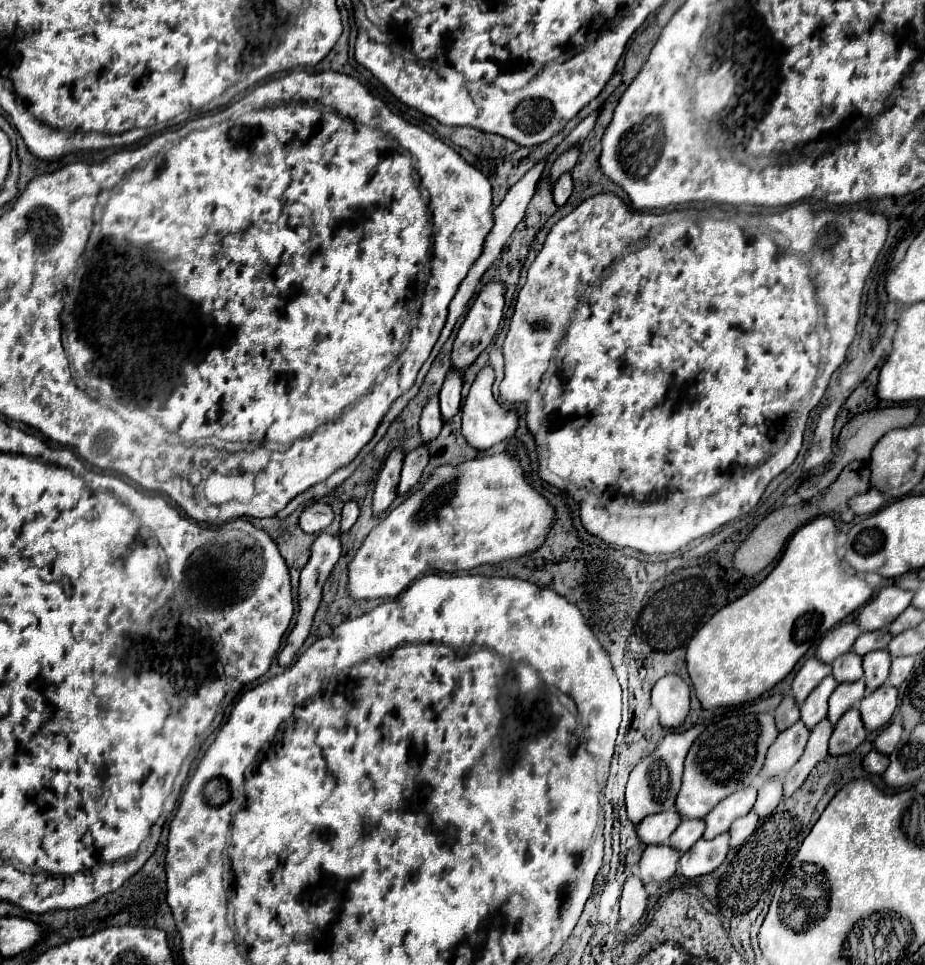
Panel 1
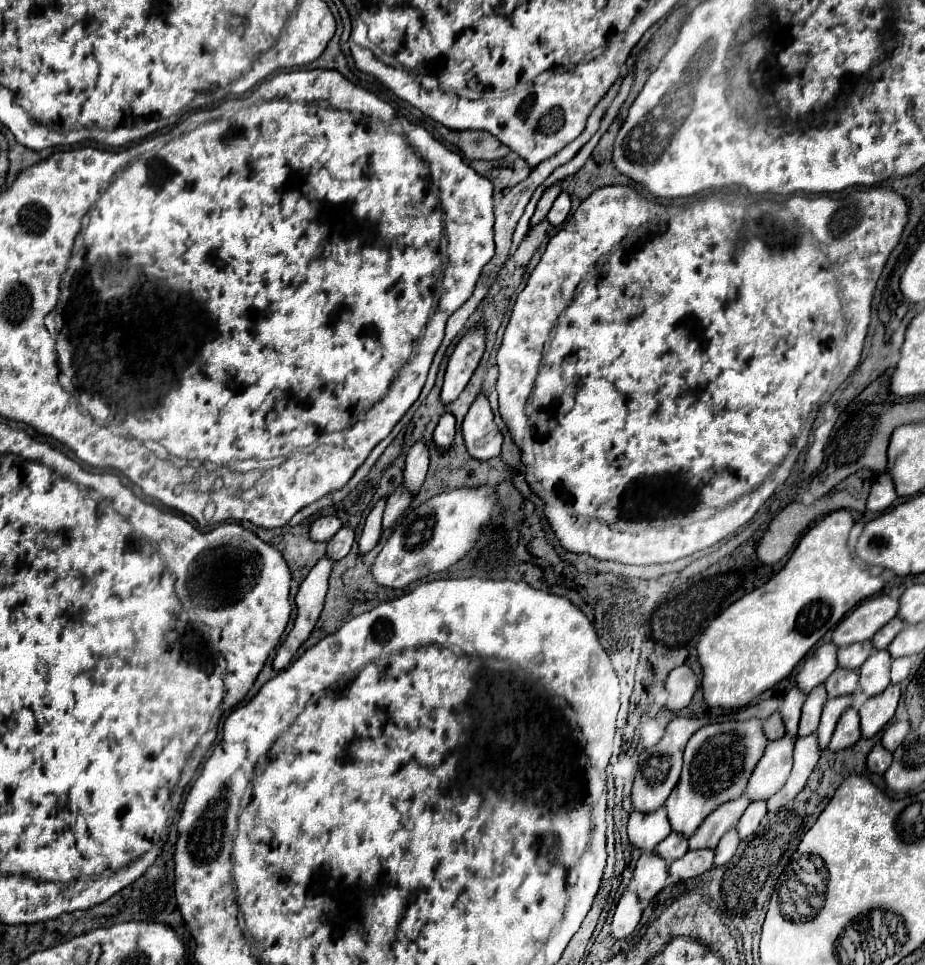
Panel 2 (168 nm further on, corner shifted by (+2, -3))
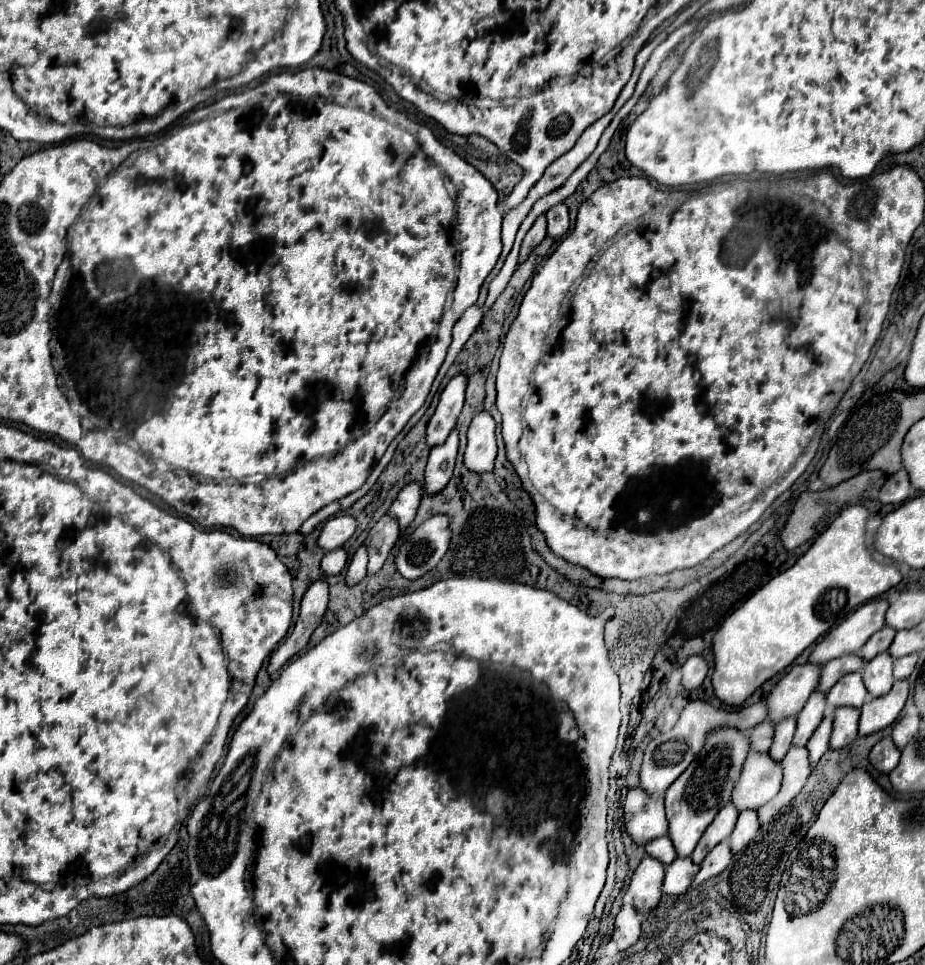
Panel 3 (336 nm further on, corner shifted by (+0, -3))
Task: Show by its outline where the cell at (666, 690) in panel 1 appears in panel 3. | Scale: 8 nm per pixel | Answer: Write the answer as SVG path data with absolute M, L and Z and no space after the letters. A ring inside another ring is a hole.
M689 656L687 662L681 666L681 672L683 672L683 688L685 690L695 690L703 684L705 676L707 676L707 660L703 656Z

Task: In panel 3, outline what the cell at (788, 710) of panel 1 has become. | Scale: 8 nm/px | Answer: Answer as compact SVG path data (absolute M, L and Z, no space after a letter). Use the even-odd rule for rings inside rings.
M761 722L759 726L755 726L749 732L749 742L751 742L751 750L755 752L769 752L771 744L773 744L773 724L771 722Z

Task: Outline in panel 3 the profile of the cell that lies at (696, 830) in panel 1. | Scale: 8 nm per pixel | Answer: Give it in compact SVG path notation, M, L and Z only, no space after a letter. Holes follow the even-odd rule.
M661 836L661 838L655 838L655 840L647 842L645 844L645 852L649 856L657 858L659 862L663 862L665 866L669 866L677 858L677 854L675 854L675 850L671 846L671 840L667 836Z

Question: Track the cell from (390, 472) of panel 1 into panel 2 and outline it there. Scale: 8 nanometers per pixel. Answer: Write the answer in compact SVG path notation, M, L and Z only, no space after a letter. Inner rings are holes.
M381 498L381 500L373 506L373 510L369 512L369 516L367 516L367 522L365 522L365 526L363 526L363 536L361 536L361 540L359 540L359 550L361 550L361 554L363 554L363 552L369 552L369 550L377 544L377 540L379 540L379 536L381 536L381 530L383 530L381 522L383 522L385 502L387 502L387 498Z

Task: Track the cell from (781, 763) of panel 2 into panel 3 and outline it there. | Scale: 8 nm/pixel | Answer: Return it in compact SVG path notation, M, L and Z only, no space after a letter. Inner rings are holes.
M769 754L747 756L741 776L735 784L731 802L737 810L759 810L773 800L781 788L781 764L773 762Z

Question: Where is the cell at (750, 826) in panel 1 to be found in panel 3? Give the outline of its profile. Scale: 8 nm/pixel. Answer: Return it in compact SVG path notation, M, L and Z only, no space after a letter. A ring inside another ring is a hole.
M727 840L721 842L719 846L715 846L715 848L705 856L699 874L697 874L697 876L693 878L693 882L691 882L691 888L697 888L697 886L703 884L705 880L721 874L721 872L729 866L731 858L733 858L733 854L731 854L731 850L729 850L729 842L727 842Z

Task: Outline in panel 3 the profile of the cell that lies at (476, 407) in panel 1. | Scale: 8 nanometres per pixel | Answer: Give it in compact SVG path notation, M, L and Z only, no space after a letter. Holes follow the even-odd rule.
M481 412L473 418L467 430L467 448L465 448L465 468L477 474L491 472L493 460L497 456L495 442L495 420L489 412Z

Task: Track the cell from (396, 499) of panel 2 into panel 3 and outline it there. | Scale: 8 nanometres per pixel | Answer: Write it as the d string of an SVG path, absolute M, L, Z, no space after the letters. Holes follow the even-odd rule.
M387 514L369 530L365 542L369 552L369 564L367 564L369 574L377 574L383 568L383 562L391 554L397 538L399 538L399 526L395 526L395 520Z

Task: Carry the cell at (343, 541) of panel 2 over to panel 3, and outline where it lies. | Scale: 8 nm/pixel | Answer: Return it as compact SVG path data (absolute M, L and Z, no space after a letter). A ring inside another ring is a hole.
M339 548L339 550L331 550L325 554L325 558L321 560L321 570L327 576L335 576L345 568L345 564L347 564L347 552Z

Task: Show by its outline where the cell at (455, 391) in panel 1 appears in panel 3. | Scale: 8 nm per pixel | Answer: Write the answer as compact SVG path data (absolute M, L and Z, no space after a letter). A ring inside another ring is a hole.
M453 430L443 446L435 446L431 450L431 456L429 456L429 462L425 468L423 494L435 496L447 486L447 482L451 480L451 474L453 474L457 446L459 446L459 436L457 436L457 430Z

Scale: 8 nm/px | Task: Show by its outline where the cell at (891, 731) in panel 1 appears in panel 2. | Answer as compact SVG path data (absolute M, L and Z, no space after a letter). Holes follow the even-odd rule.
M893 722L893 724L889 724L889 728L883 732L881 744L883 744L889 752L893 752L893 750L903 742L903 738L907 736L907 732L909 732L909 722Z

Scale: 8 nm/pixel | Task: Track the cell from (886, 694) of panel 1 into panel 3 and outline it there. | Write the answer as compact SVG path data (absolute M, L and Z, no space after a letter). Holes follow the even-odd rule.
M897 680L889 694L867 700L861 708L859 734L867 736L891 726L899 716L899 712L903 710L907 696L909 696L909 682Z

